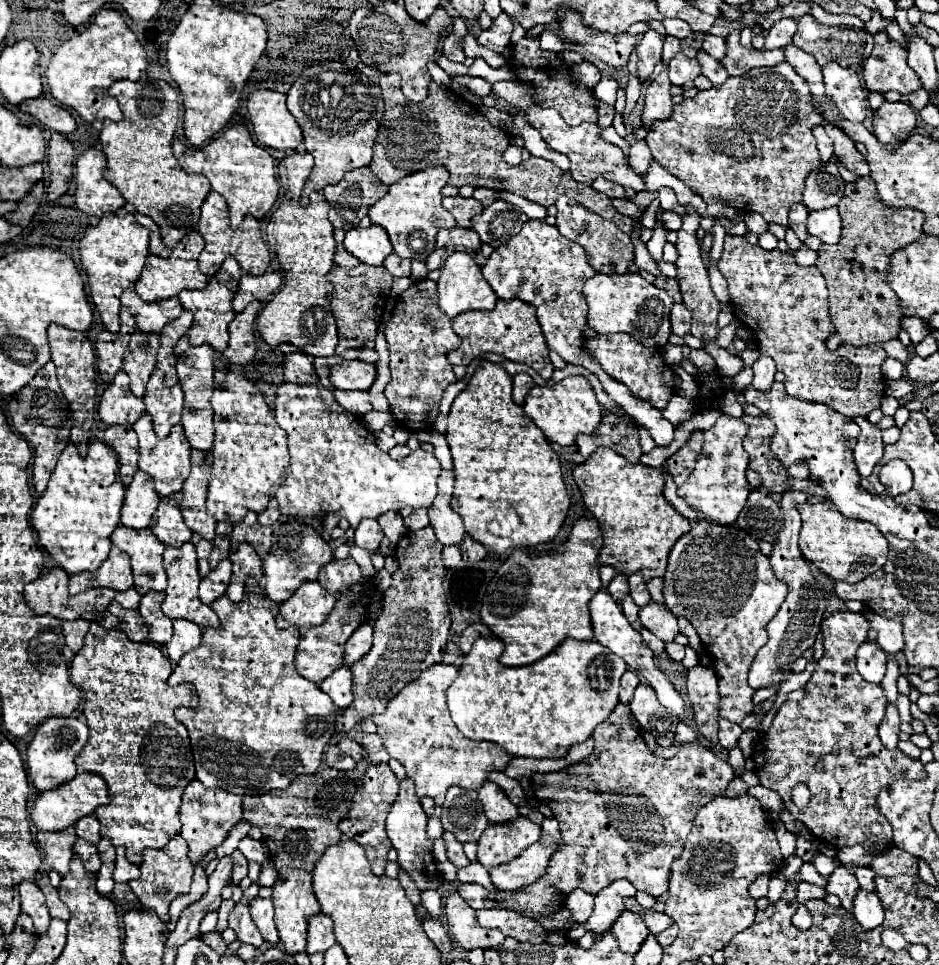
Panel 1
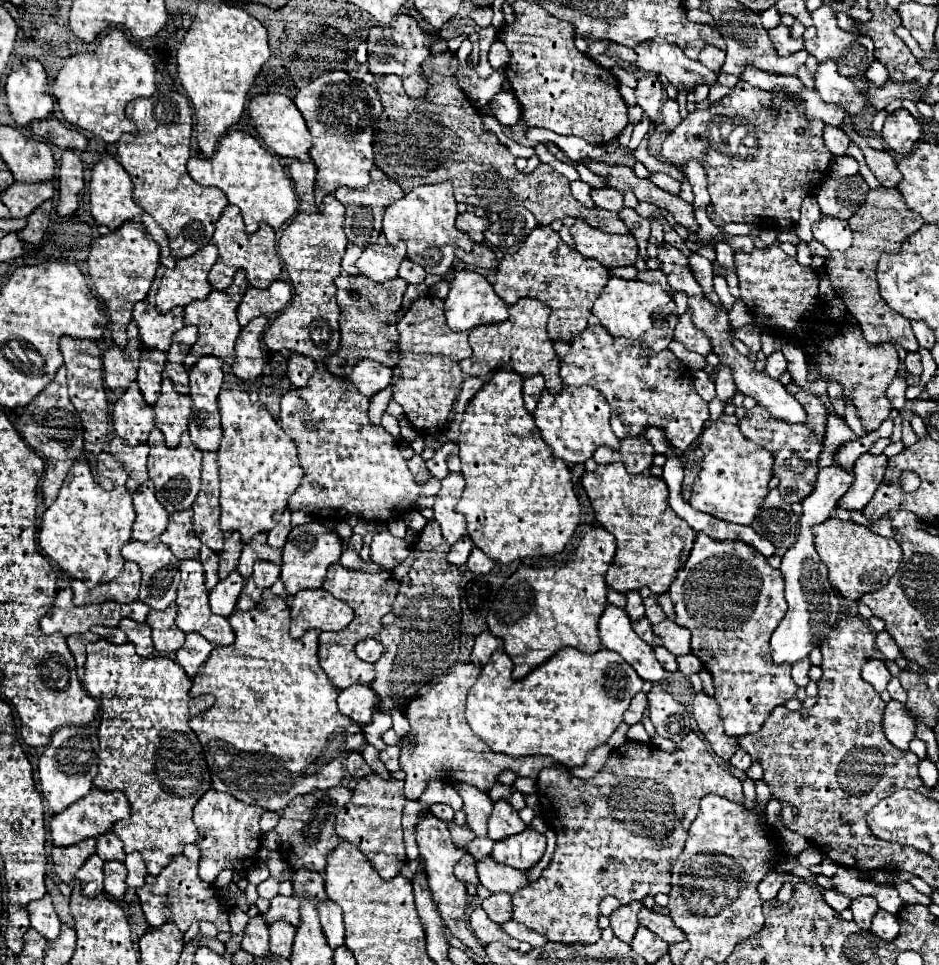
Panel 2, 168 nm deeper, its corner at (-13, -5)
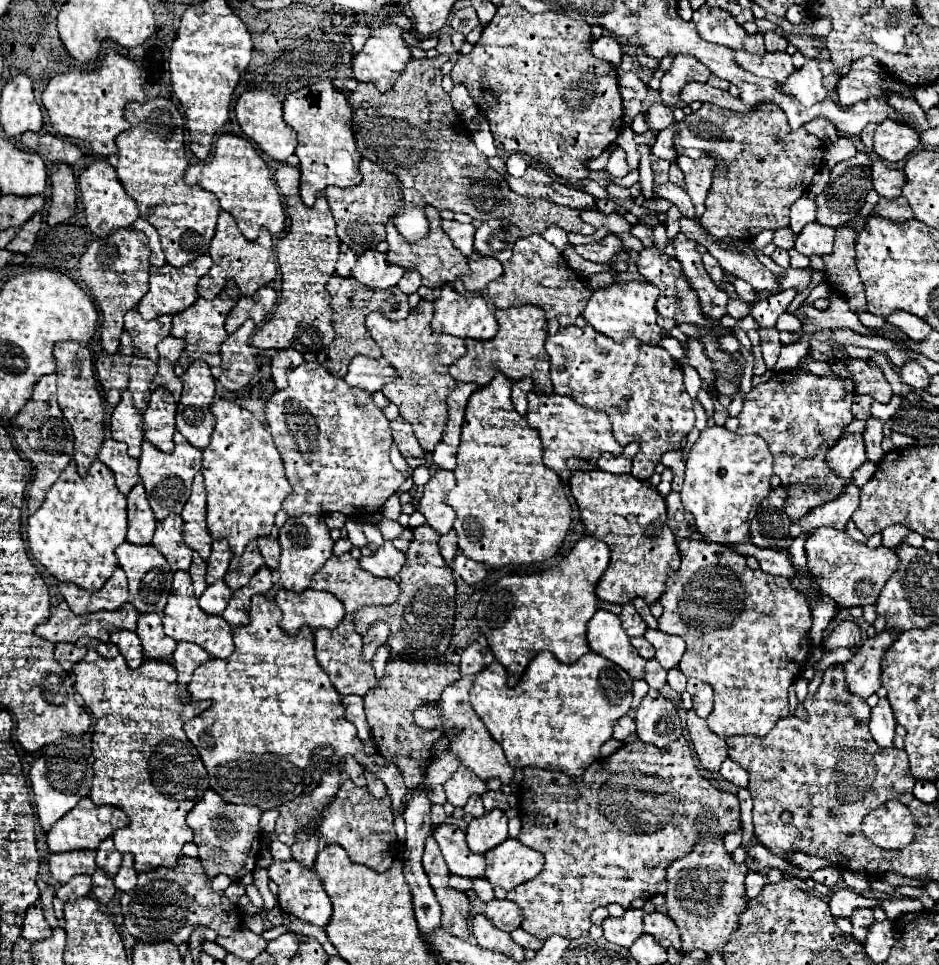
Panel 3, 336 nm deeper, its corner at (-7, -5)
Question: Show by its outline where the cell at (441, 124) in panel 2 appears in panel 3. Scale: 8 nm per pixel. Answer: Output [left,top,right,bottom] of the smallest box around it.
[348,55,596,237]

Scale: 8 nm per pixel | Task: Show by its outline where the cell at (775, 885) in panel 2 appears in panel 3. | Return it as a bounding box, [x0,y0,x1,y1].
[746,871,766,899]

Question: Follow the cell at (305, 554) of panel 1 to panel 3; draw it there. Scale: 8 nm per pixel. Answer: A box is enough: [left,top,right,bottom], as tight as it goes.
[278,515,334,593]

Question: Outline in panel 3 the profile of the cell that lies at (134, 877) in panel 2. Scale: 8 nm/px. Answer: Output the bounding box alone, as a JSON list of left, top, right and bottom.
[114,855,138,891]

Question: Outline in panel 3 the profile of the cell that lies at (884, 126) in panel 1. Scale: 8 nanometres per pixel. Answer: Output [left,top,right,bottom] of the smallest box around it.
[874,119,920,163]

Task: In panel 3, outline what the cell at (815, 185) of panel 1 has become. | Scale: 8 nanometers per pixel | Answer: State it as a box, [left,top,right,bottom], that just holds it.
[816,151,874,227]

